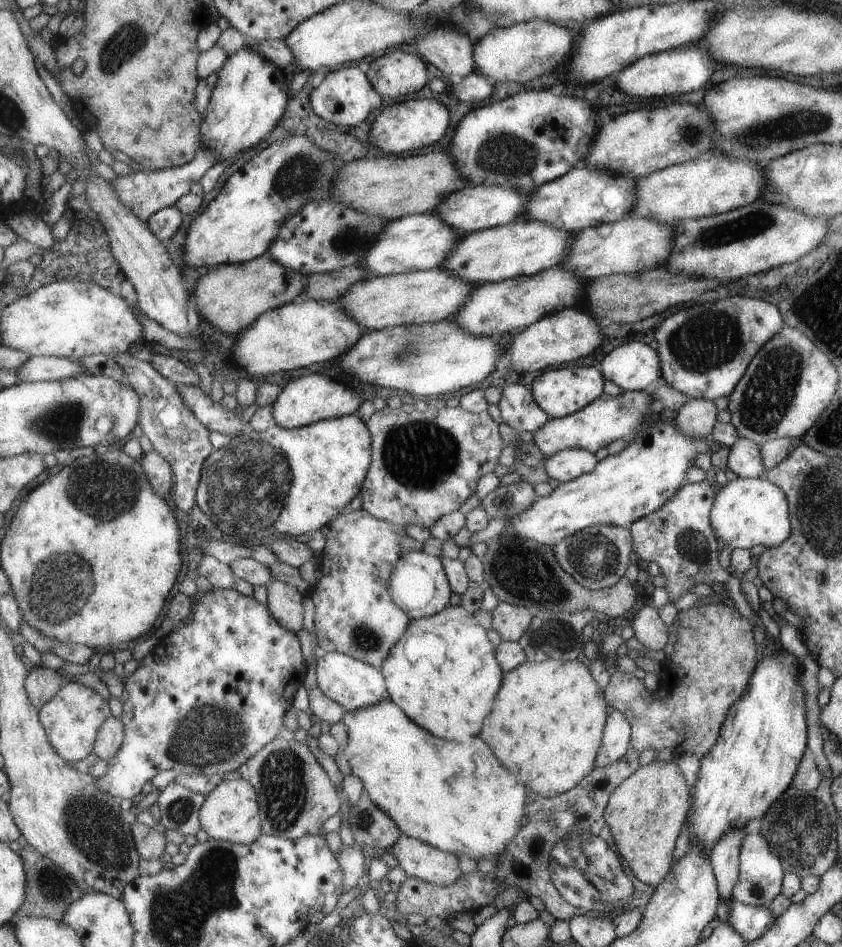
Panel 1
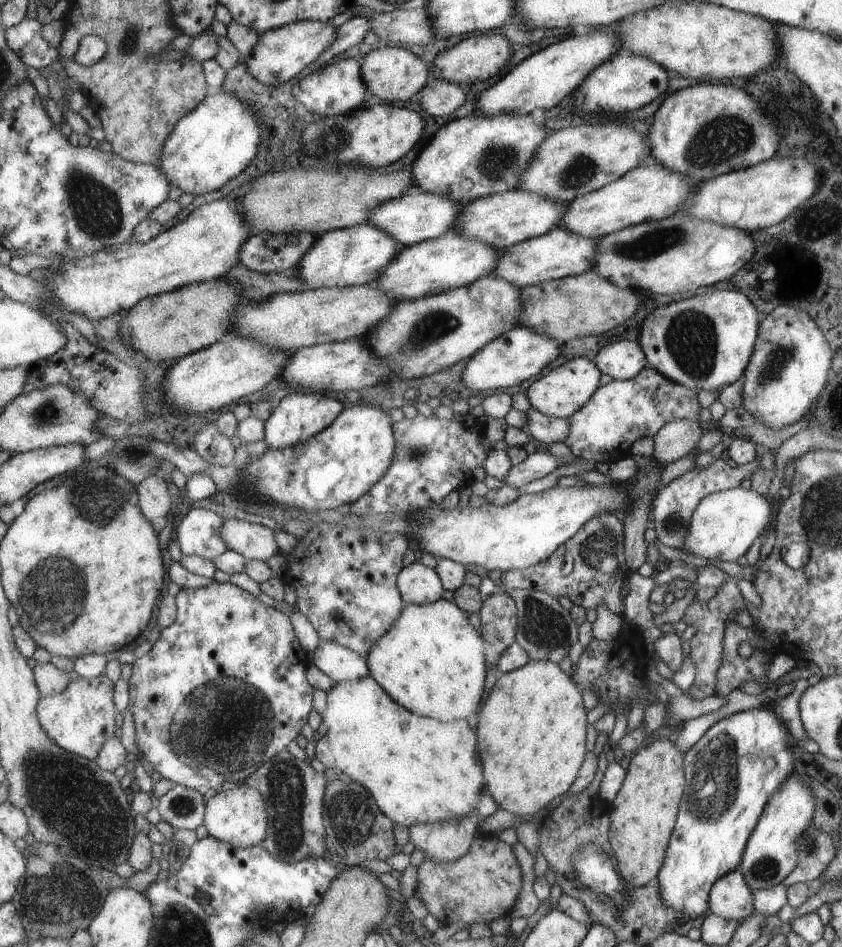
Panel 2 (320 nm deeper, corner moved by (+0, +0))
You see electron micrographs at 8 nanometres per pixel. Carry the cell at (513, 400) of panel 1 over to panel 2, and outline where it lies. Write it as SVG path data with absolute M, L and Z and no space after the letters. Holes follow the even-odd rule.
M533 408L525 414L527 422L524 429L541 442L548 446L551 443L566 442L570 435L572 420L570 417L550 417Z

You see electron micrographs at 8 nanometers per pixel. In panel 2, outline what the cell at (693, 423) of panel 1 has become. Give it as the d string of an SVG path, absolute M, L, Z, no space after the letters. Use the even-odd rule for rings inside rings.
M675 419L652 436L654 445L651 458L661 466L674 462L696 448L703 434L698 421Z

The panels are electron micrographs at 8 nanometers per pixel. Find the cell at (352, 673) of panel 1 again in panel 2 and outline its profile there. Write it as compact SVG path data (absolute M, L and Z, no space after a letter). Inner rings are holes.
M320 639L313 662L336 683L369 676L366 657L337 641Z

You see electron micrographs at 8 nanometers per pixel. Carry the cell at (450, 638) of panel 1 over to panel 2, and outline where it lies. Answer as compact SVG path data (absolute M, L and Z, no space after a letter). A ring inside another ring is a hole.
M440 598L433 604L406 605L394 626L371 647L366 660L371 672L369 675L379 681L393 700L401 700L401 704L411 708L417 716L461 720L475 714L483 700L488 668L486 641L469 622L467 612L461 610L455 601Z

